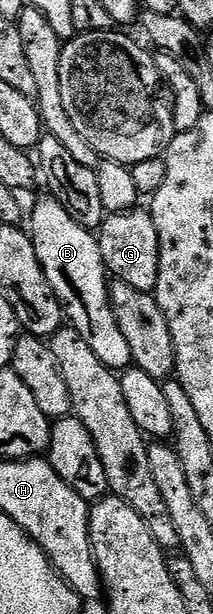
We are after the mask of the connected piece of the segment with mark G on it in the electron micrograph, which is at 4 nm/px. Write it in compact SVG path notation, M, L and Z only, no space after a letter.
M136 207L125 213L104 216L97 236L108 274L115 281L123 281L137 291L154 294L159 274L159 236L150 212L146 208Z

